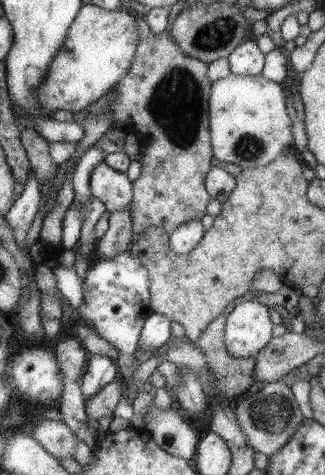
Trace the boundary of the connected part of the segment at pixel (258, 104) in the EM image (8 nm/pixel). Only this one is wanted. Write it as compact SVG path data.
M227 74L211 84L211 141L217 160L242 169L266 166L293 145L283 88L262 75Z

